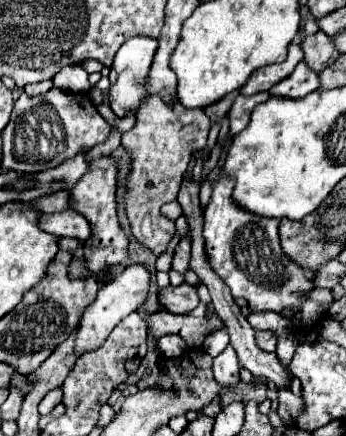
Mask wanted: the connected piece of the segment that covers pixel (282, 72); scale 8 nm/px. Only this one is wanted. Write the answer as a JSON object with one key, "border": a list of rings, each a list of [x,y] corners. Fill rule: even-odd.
{"border":[[[290,44],[288,58],[282,64],[270,64],[270,66],[264,66],[264,68],[256,70],[250,76],[250,80],[240,88],[240,94],[248,96],[248,94],[270,90],[274,84],[278,84],[280,80],[290,76],[300,60],[302,60],[302,48],[300,48],[300,44]]]}

